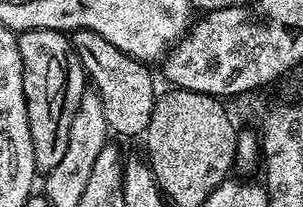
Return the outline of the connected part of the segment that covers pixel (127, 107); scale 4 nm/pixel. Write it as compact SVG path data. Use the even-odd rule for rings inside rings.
M82 31L80 36L85 43L79 48L85 75L92 91L102 100L103 118L106 119L108 131L113 134L118 132L121 136L144 137L155 103L150 65L128 56L123 50L119 50L119 46L111 46L111 42L107 42L107 38L97 32Z

